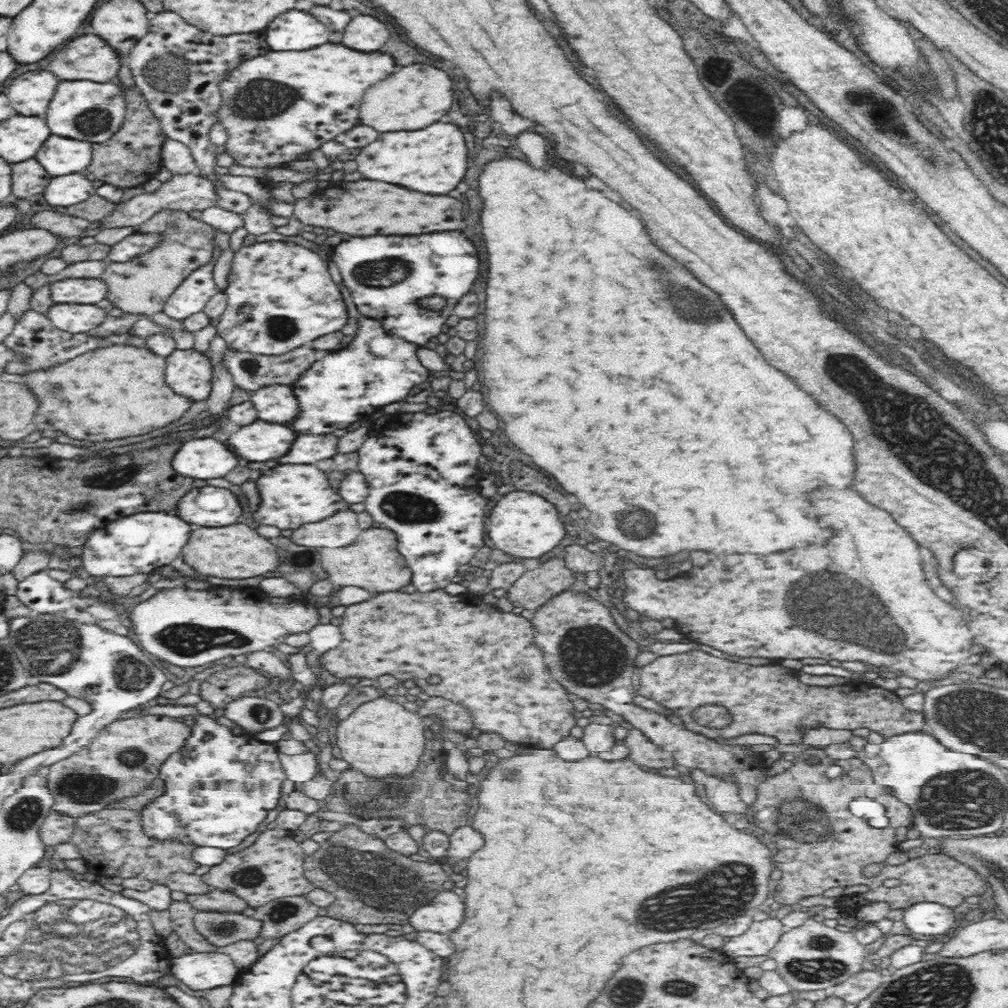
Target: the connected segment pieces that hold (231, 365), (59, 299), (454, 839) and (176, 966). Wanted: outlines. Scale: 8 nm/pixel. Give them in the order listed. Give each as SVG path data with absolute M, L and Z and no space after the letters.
M302 346L287 352L282 356L262 356L256 354L249 354L248 352L234 352L228 348L226 356L224 356L224 366L230 371L236 387L246 389L248 392L256 392L260 388L266 386L293 386L300 380L302 372L306 372L314 362L320 360L324 356L324 350L316 352Z
M66 278L50 286L52 299L58 304L92 304L107 300L108 285L99 278Z
M467 824L459 827L449 837L448 864L453 866L453 870L458 873L458 862L466 860L470 854L474 854L480 846L484 846L484 836L476 831L474 827Z
M225 951L186 954L173 958L170 974L192 990L208 990L222 985L232 985L239 970Z

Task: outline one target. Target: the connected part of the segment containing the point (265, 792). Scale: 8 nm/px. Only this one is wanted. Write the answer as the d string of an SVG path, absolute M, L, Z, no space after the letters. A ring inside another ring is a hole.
M198 714L194 717L188 740L202 740L210 732L214 738L200 744L200 752L194 758L182 756L180 751L170 753L160 765L157 777L164 782L164 794L152 800L154 808L166 810L176 822L190 824L190 830L170 834L172 839L186 841L183 836L190 834L190 840L197 847L209 846L228 850L246 836L250 836L268 812L276 809L281 798L281 786L285 774L283 758L272 743L264 743L252 734L232 734L230 727L218 723L216 717Z

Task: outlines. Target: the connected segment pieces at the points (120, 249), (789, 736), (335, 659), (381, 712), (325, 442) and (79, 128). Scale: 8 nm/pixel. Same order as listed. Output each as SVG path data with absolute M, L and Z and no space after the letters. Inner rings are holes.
M135 231L111 246L106 260L119 265L137 262L140 256L150 254L162 246L163 242L164 233L160 231Z
M691 650L686 653L672 654L657 657L653 662L636 668L635 685L636 694L650 698L664 708L671 710L681 718L683 726L695 733L704 735L714 740L736 738L743 734L762 734L776 738L780 744L797 744L802 738L799 734L799 726L806 725L806 730L818 726L831 729L856 730L856 728L868 728L878 732L883 738L908 731L922 731L924 719L922 711L912 712L904 710L902 699L894 691L884 690L872 684L862 682L850 682L850 684L833 688L820 688L820 686L806 686L796 676L780 674L780 666L768 664L764 666L748 666L746 663L738 664L726 658L715 657L700 650ZM700 706L721 706L731 716L731 721L725 727L708 727L701 725L694 719L694 712Z
M444 590L440 592L430 592L428 596L416 596L416 594L400 594L400 592L384 592L384 594L378 594L373 596L368 602L360 602L360 604L352 604L346 606L344 614L341 616L342 622L339 629L341 632L341 643L332 648L328 652L320 655L318 663L322 665L324 670L327 670L330 674L340 679L345 678L366 678L377 679L383 675L391 675L398 679L399 682L412 680L416 686L420 686L423 692L428 696L442 697L458 704L463 704L470 709L474 726L479 728L482 732L495 732L500 734L502 738L510 742L516 742L519 744L527 744L530 747L538 747L544 749L552 749L553 746L560 742L562 739L570 736L570 730L576 724L576 718L573 715L575 707L572 701L568 699L568 693L564 688L560 688L560 684L556 684L548 672L544 672L543 658L540 658L541 654L538 654L539 650L533 644L531 644L531 638L533 636L533 628L531 623L523 617L521 614L515 614L512 612L502 612L490 607L488 603L480 600L478 596L468 596L468 594L462 594L462 596L446 594ZM426 676L438 676L440 678L439 684L428 683Z
M384 696L360 704L346 718L338 719L334 748L340 750L340 758L348 762L351 769L379 778L390 773L409 773L418 767L427 738L423 718Z
M300 434L292 446L292 452L284 456L280 462L290 464L316 464L326 458L334 458L338 452L338 438L332 434L324 436L312 436L312 434Z
M74 80L62 82L56 90L56 96L46 112L46 122L56 136L84 140L93 144L102 144L110 140L126 122L128 101L120 83L112 81L95 83L91 80Z

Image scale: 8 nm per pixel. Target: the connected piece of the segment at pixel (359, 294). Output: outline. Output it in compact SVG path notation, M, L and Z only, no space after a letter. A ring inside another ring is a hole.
M434 232L428 236L352 236L334 246L332 260L354 296L358 310L366 316L380 316L388 332L414 344L426 344L442 332L442 324L452 314L454 304L470 290L478 272L476 250L458 232ZM428 294L444 296L448 306L440 312L414 306L418 298Z

